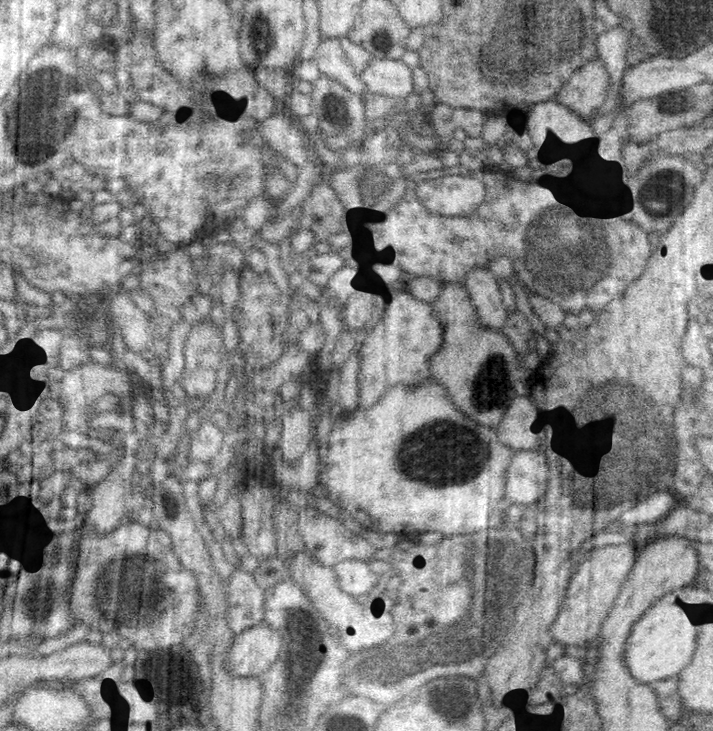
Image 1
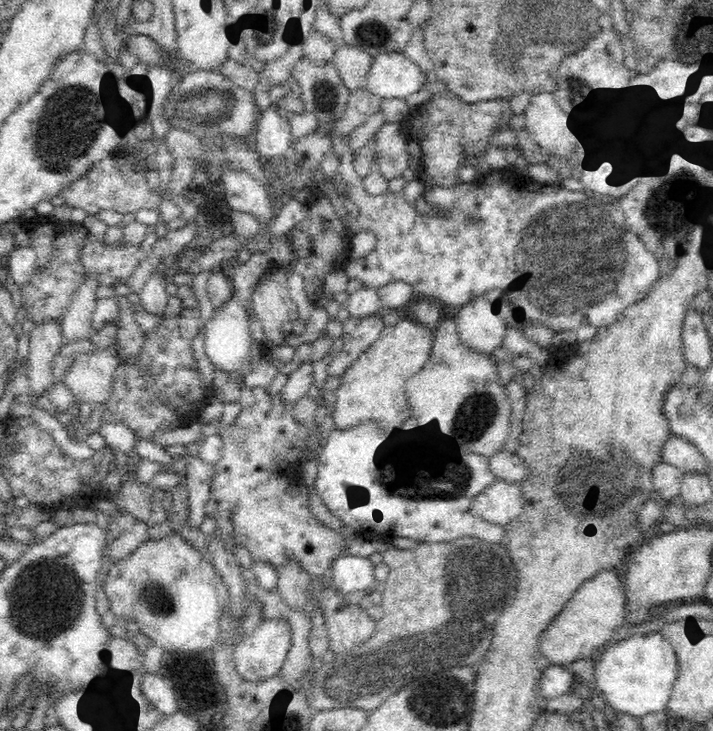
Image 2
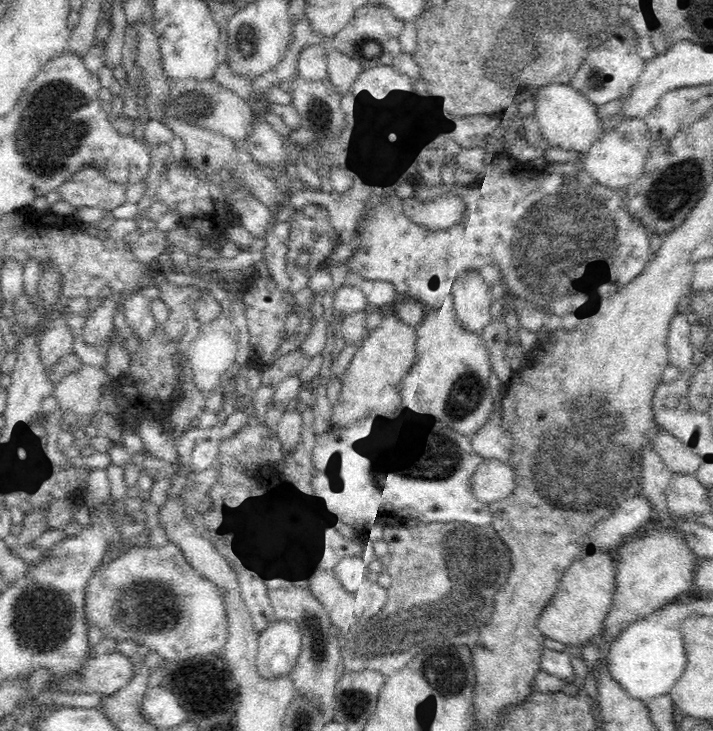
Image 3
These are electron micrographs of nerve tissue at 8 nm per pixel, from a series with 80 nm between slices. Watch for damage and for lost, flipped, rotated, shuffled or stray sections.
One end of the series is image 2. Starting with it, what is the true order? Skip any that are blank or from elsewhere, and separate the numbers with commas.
2, 3, 1

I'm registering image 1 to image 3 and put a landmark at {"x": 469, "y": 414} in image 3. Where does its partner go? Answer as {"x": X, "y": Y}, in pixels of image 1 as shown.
{"x": 496, "y": 414}

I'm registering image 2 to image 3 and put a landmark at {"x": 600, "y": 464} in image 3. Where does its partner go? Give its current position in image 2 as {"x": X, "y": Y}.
{"x": 616, "y": 471}

